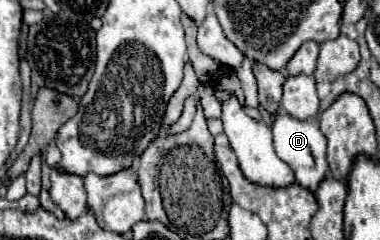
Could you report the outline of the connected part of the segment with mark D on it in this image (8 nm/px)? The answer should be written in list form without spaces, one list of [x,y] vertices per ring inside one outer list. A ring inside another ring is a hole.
[[[279,111],[271,129],[273,129],[273,145],[277,151],[277,157],[283,159],[293,169],[295,181],[299,185],[303,185],[309,191],[315,191],[327,173],[327,159],[325,159],[327,139],[323,137],[323,133],[319,129],[319,121],[317,119],[299,121],[299,119],[291,117],[289,113]]]

